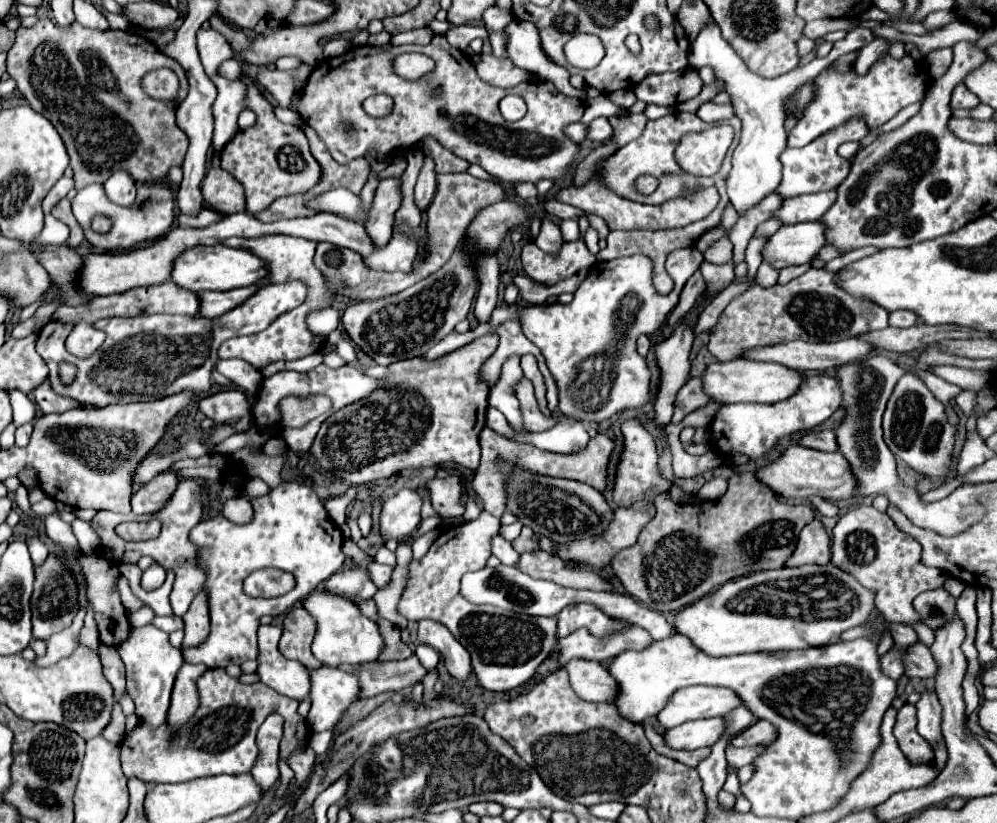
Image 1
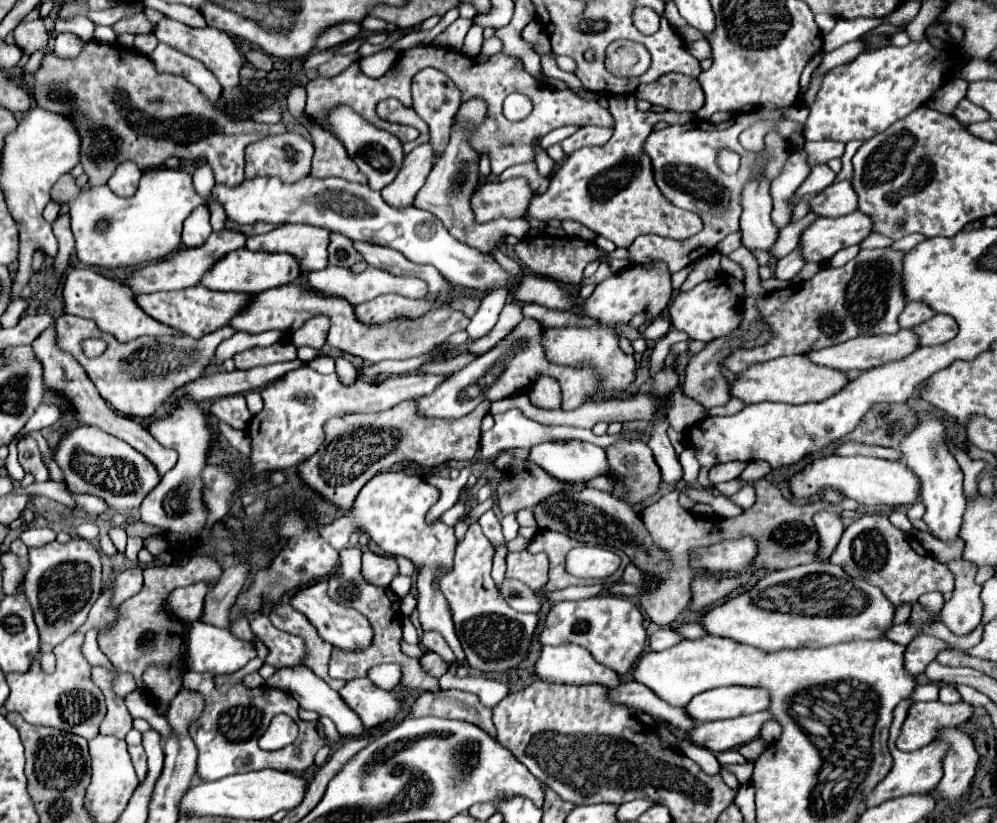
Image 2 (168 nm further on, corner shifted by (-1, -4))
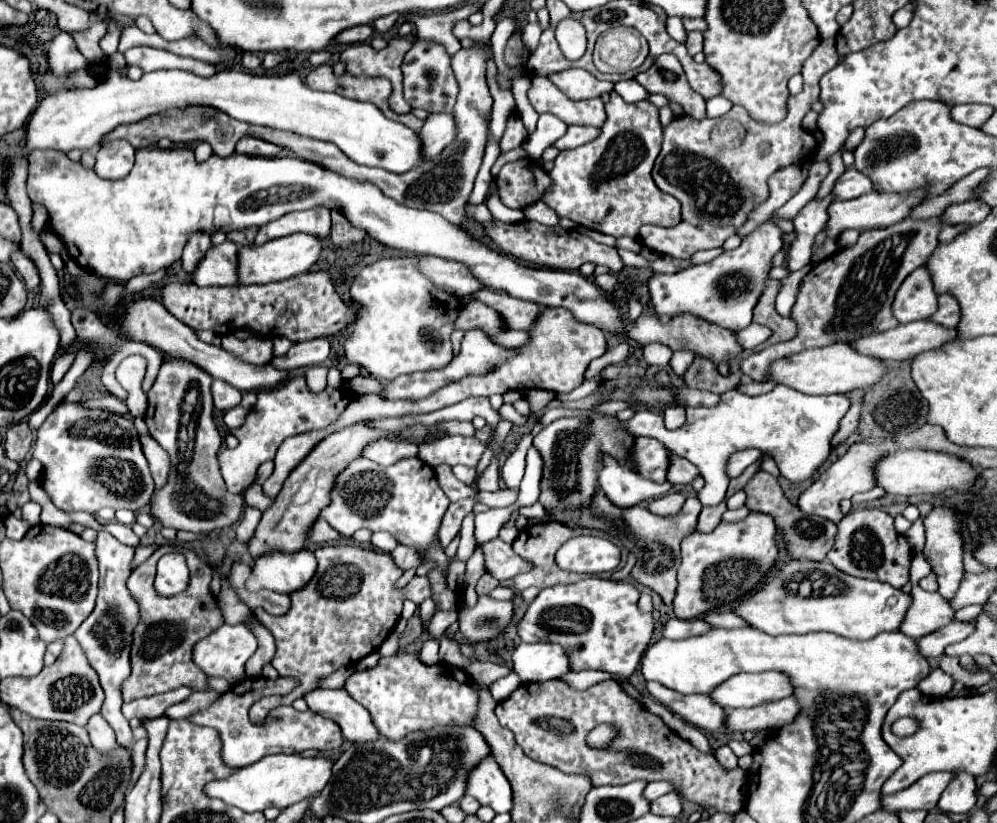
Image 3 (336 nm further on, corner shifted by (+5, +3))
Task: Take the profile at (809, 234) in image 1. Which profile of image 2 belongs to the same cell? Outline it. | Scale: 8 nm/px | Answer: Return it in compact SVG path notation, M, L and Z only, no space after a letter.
M861 211L843 217L819 217L801 235L803 255L807 261L825 263L839 249L861 243L873 231L873 221Z

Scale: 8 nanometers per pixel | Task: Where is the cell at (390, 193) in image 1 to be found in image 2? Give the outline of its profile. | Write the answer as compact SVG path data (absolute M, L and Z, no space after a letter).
M431 143L417 145L405 157L405 163L403 163L397 179L381 191L383 199L387 203L393 203L395 207L411 205L413 195L417 195L417 191L423 187L427 175L431 173L431 169L435 165L435 159L437 159L437 155L435 155Z

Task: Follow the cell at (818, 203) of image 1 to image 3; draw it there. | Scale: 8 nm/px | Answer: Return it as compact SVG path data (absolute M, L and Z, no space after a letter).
M847 168L841 178L835 182L831 194L839 200L851 200L851 198L859 198L863 194L871 192L871 180L857 172L855 168Z

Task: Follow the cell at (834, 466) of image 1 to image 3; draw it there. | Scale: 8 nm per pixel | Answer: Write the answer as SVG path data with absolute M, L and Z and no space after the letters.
M895 450L883 456L875 466L875 486L883 488L893 496L933 496L947 488L965 490L973 484L979 470L975 470L969 462L941 452L921 452L921 450Z

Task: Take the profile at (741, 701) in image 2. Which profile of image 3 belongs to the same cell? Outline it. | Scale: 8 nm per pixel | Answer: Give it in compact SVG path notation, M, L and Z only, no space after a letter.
M759 672L759 674L737 674L731 676L731 680L725 680L723 684L719 684L719 688L715 688L715 692L709 692L707 696L711 696L711 700L715 700L715 704L719 704L721 708L729 710L729 708L751 708L751 706L759 706L771 700L781 700L791 696L793 688L789 684L789 678L781 672Z

